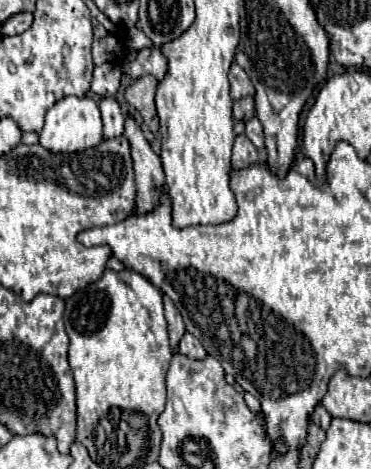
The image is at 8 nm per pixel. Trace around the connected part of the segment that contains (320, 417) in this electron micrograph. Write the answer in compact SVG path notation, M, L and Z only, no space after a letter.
M317 405L315 407L315 411L313 411L313 415L311 415L311 419L313 419L313 423L315 425L319 425L321 429L329 429L329 425L331 425L331 415L325 411L325 407L323 405Z

